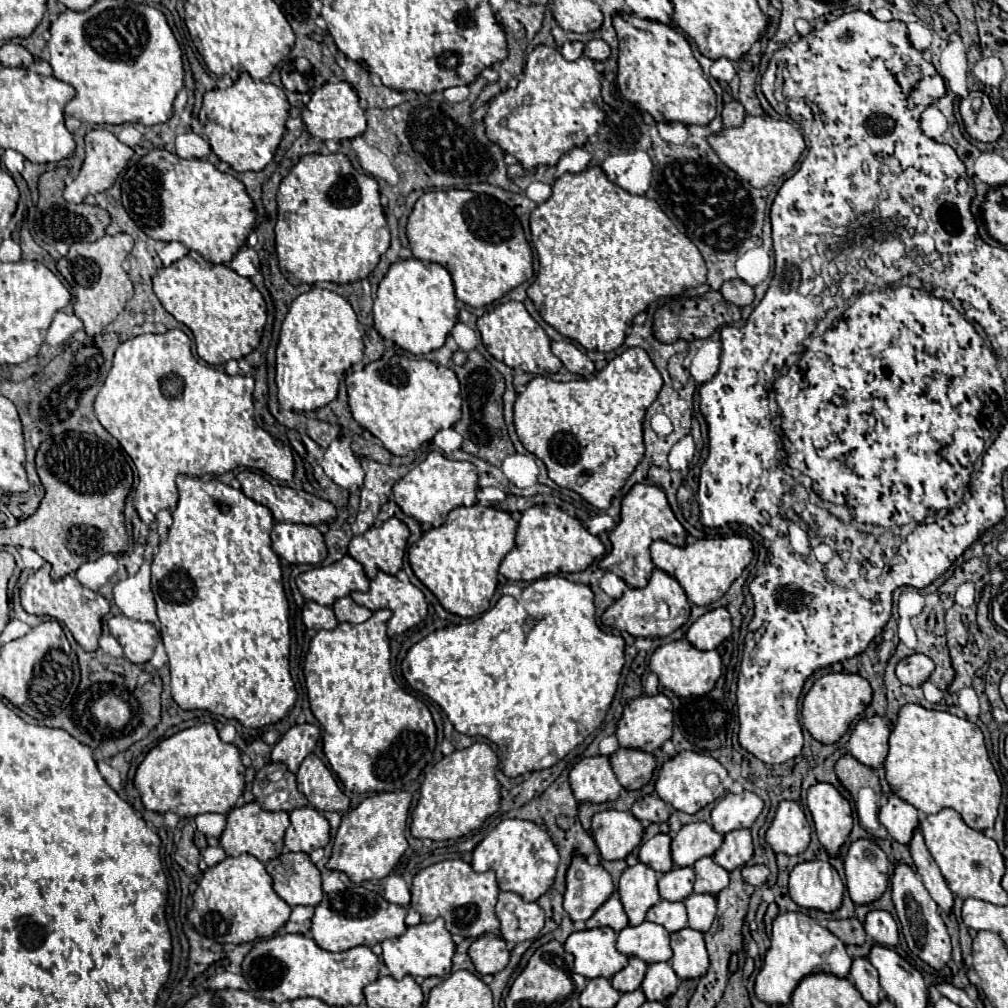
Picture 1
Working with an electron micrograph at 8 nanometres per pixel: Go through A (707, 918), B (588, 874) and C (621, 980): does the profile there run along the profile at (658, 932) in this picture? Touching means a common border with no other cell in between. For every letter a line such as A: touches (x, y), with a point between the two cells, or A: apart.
A: apart
B: apart
C: touches (639, 958)

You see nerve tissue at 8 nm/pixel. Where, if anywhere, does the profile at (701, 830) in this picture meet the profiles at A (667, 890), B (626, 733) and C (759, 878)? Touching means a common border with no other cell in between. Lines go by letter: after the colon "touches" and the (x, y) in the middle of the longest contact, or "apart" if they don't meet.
A: touches (683, 866)
B: apart
C: apart

